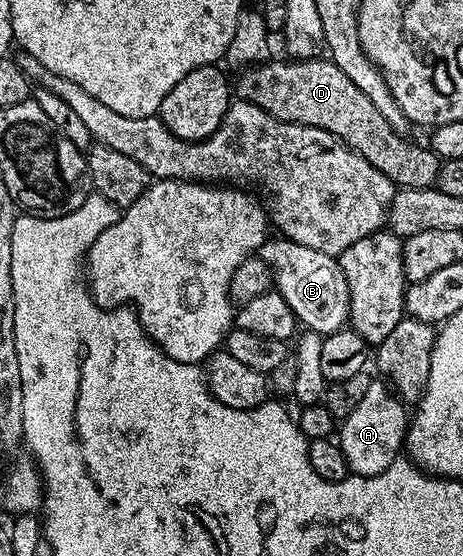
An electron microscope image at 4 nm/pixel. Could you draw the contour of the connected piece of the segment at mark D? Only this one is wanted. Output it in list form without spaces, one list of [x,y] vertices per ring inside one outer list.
[[[272,59],[263,62],[262,65],[252,65],[238,74],[239,82],[236,80],[233,85],[233,93],[238,100],[248,101],[261,111],[273,115],[278,121],[293,123],[294,125],[308,125],[317,127],[321,131],[329,131],[341,143],[348,145],[357,155],[371,163],[377,171],[389,178],[396,187],[404,189],[429,189],[439,180],[439,168],[441,158],[426,144],[414,145],[411,141],[406,141],[406,136],[400,135],[392,125],[373,107],[369,95],[361,91],[361,87],[353,84],[353,79],[341,71],[341,67],[334,65],[330,59],[312,60],[292,60],[284,59],[278,61]]]

